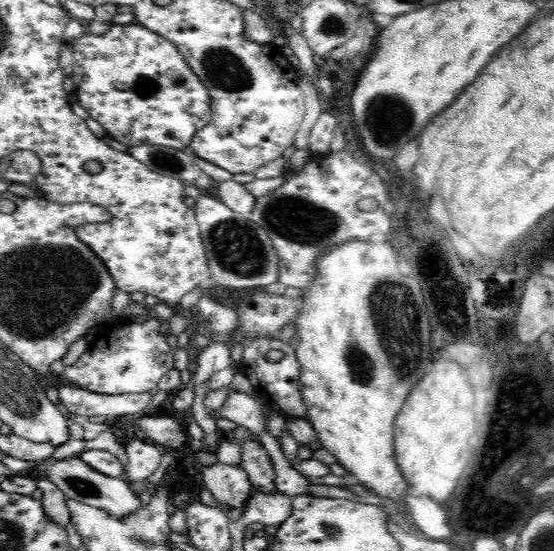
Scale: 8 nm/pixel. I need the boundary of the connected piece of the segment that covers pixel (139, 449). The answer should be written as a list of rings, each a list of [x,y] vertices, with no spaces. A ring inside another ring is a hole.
[[[132,438],[125,444],[125,449],[127,466],[124,472],[128,475],[129,484],[149,478],[161,466],[163,448],[156,442]]]

